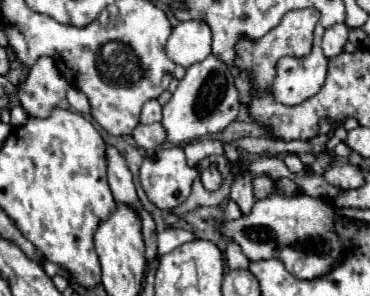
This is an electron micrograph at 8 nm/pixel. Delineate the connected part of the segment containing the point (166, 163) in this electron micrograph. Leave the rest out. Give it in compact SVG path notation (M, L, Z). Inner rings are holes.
M166 147L144 157L140 183L158 209L174 209L190 195L198 171L188 167L182 147Z

